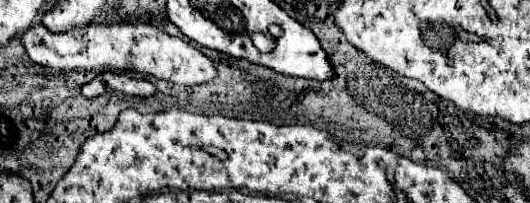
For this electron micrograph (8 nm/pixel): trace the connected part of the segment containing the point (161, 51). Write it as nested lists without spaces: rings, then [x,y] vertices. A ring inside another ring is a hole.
[[[141,23],[89,25],[71,29],[69,33],[51,33],[47,31],[47,27],[35,25],[23,35],[23,45],[31,61],[53,69],[107,69],[115,73],[135,71],[141,75],[153,75],[157,79],[189,87],[209,83],[219,75],[215,63],[199,49],[195,49],[191,43],[179,37],[171,37],[159,27]]]

